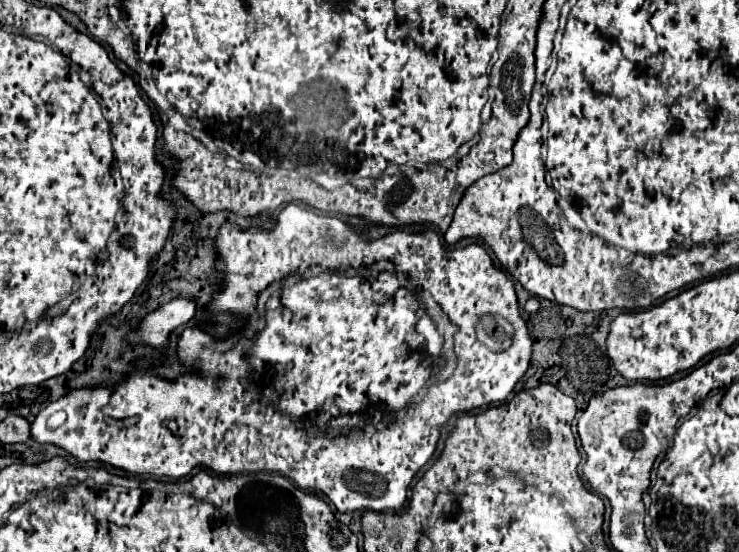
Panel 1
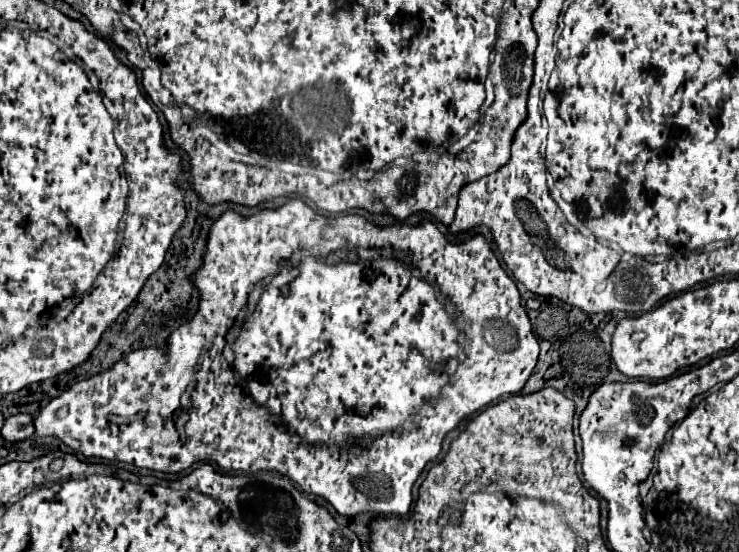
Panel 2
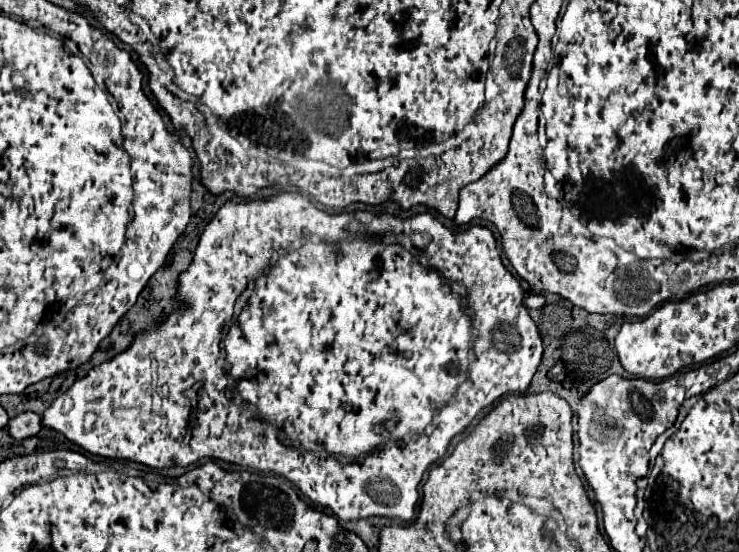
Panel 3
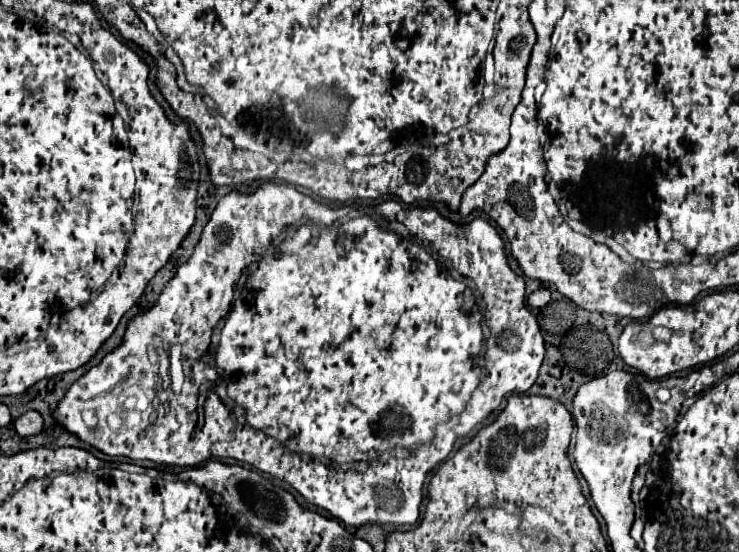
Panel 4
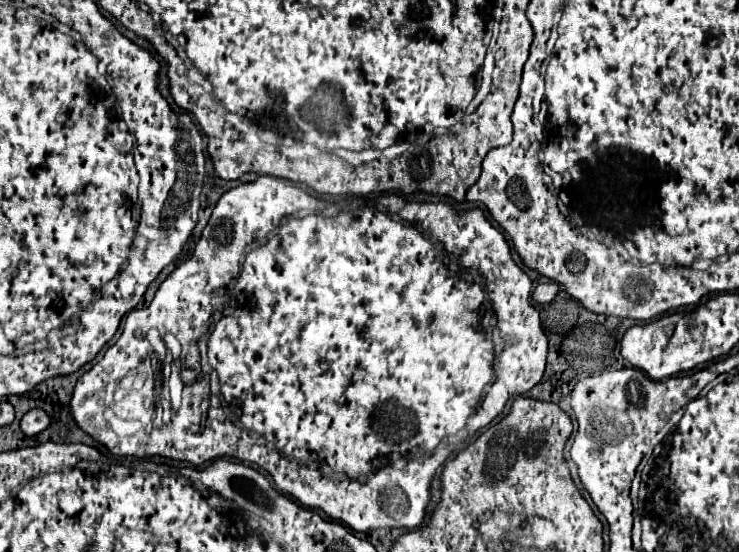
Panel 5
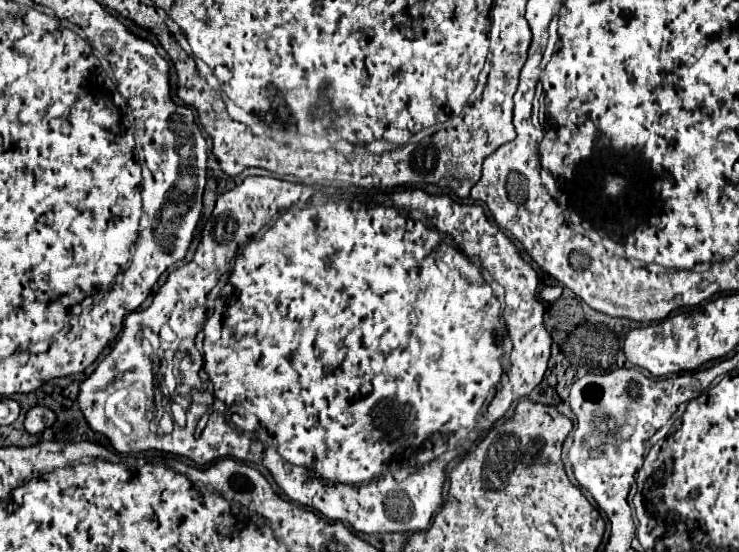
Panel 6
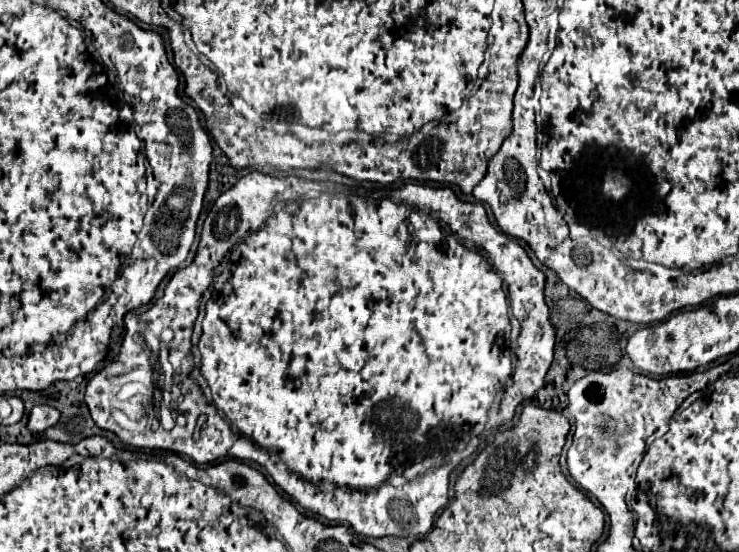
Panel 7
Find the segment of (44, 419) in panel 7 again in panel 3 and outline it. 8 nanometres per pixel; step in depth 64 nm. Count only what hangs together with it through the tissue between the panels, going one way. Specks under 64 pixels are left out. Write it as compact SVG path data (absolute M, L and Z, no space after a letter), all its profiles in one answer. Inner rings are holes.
M24 412L8 422L8 432L16 440L36 436L40 432L40 428L42 428L42 422L40 422L40 416L36 412Z

